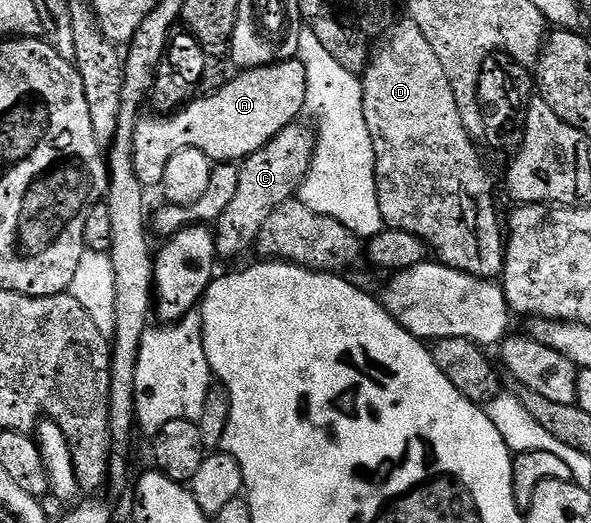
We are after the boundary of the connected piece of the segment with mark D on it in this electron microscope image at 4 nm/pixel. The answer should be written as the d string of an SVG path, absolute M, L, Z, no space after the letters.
M410 19L403 22L387 37L383 46L374 50L373 56L368 60L366 69L362 70L361 80L364 95L365 122L368 123L369 135L372 136L373 151L376 157L376 191L380 204L383 224L388 229L400 229L409 235L417 235L427 244L428 250L437 258L438 264L448 265L462 273L468 273L474 277L480 277L483 281L495 281L503 272L503 255L505 252L505 233L501 228L495 211L495 187L491 183L491 177L483 166L483 157L479 154L476 138L465 131L465 123L461 123L461 111L457 111L457 99L453 99L453 87L449 87L449 78L445 75L445 67L441 67L441 59L437 59L433 47L429 47L429 39L421 35L421 27Z

